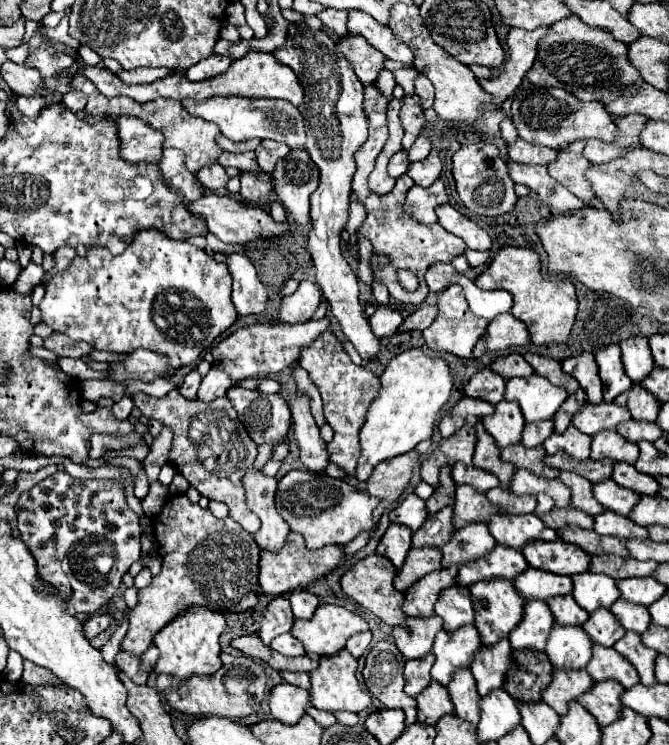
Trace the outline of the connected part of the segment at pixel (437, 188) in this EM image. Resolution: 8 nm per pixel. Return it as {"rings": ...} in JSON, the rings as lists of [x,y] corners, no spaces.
{"rings":[[[436,180],[432,186],[428,188],[420,188],[420,186],[412,186],[406,194],[406,202],[404,202],[404,212],[408,216],[412,216],[416,222],[420,224],[436,224],[438,216],[436,216],[436,206],[446,204],[448,196],[446,196],[446,188],[442,184],[442,180]]]}

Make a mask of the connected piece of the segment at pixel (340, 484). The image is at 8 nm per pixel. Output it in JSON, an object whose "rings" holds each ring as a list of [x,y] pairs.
{"rings":[[[290,470],[280,482],[276,492],[276,508],[286,520],[292,532],[300,532],[308,548],[322,548],[328,544],[346,546],[360,532],[374,528],[372,510],[380,504],[380,498],[368,496],[340,478],[330,478],[324,472]]]}

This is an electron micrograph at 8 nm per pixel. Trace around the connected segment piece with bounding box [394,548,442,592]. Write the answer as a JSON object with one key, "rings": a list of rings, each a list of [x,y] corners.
{"rings":[[[412,548],[406,556],[404,568],[398,570],[394,588],[398,592],[406,592],[412,584],[416,584],[420,578],[424,578],[430,572],[440,570],[442,552],[436,548]]]}

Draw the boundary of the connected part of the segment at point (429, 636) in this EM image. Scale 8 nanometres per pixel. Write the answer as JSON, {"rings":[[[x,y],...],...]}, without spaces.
{"rings":[[[432,616],[428,620],[406,620],[406,626],[396,626],[392,636],[398,650],[406,658],[424,658],[434,644],[434,636],[442,630],[442,620]]]}

